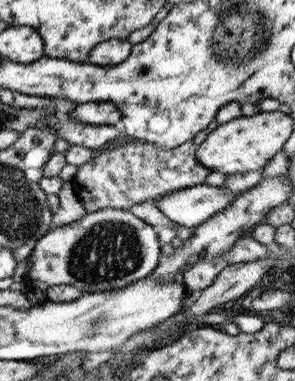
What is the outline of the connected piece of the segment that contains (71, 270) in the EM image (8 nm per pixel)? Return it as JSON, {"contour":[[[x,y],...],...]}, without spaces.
{"contour":[[[127,209],[86,212],[79,220],[50,228],[36,240],[28,255],[28,287],[45,291],[55,284],[69,284],[81,293],[95,293],[129,286],[160,263],[156,231]]]}

